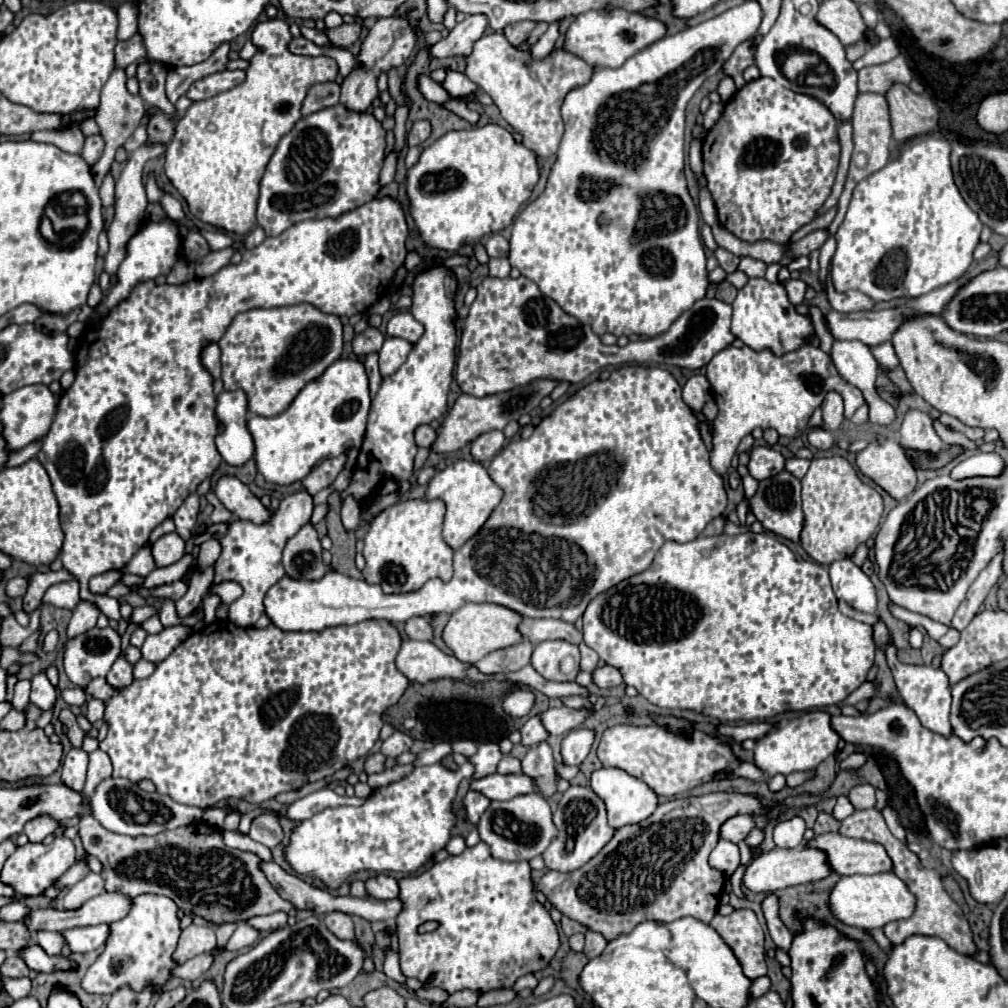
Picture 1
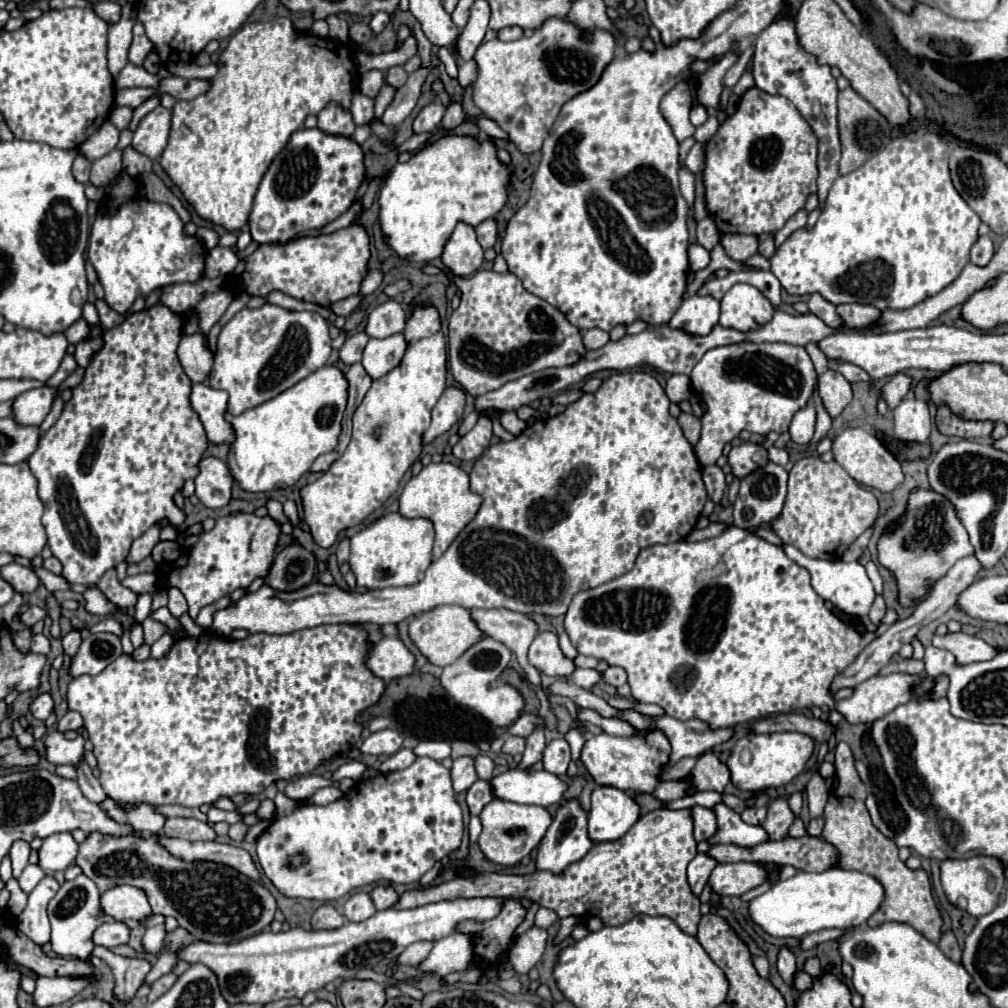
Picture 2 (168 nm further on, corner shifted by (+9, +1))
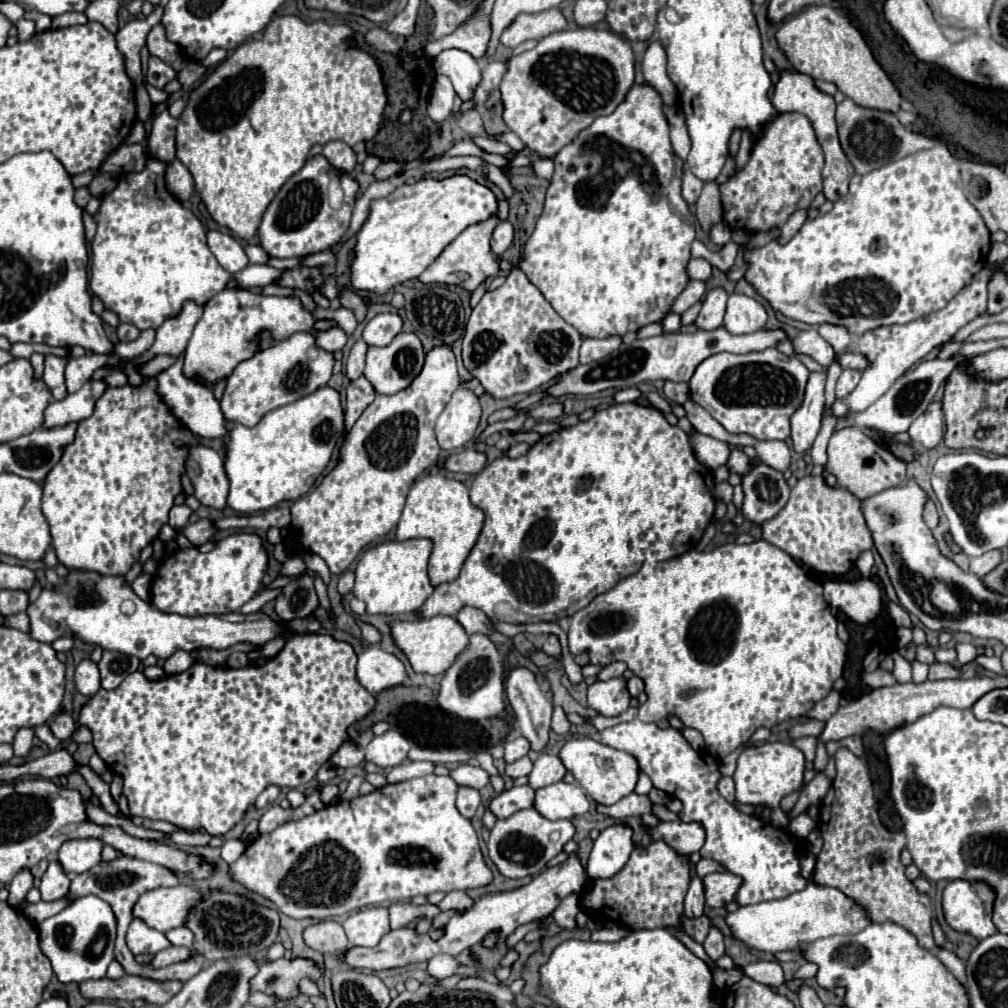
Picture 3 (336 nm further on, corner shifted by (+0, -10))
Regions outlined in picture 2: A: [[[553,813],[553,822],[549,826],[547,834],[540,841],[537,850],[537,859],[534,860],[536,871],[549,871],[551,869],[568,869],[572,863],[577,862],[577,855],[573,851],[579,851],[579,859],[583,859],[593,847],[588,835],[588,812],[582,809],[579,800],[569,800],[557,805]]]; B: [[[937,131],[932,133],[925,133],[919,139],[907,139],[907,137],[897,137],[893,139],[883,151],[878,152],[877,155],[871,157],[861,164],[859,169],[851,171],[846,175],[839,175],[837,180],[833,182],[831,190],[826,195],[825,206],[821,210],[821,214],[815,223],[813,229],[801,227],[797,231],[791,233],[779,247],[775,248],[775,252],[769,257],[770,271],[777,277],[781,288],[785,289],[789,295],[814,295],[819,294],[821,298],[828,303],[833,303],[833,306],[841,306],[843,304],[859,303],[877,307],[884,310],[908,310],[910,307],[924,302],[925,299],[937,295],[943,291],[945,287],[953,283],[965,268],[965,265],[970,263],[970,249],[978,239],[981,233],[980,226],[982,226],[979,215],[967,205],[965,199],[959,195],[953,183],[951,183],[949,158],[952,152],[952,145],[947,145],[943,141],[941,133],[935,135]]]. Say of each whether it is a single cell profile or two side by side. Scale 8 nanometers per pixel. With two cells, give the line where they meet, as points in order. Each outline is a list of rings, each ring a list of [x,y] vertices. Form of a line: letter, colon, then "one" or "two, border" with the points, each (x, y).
A: one
B: one

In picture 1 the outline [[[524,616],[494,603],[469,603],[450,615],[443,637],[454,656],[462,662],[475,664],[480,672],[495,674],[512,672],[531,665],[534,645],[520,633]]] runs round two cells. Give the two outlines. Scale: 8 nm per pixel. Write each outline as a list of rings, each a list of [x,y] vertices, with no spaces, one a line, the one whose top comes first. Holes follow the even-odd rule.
[[[487,602],[469,603],[450,615],[443,629],[443,637],[458,660],[475,664],[490,652],[524,642],[525,638],[519,629],[522,621],[522,614],[506,606]]]
[[[525,639],[520,644],[490,652],[482,660],[475,662],[475,665],[485,674],[518,671],[531,665],[533,650],[534,645]]]

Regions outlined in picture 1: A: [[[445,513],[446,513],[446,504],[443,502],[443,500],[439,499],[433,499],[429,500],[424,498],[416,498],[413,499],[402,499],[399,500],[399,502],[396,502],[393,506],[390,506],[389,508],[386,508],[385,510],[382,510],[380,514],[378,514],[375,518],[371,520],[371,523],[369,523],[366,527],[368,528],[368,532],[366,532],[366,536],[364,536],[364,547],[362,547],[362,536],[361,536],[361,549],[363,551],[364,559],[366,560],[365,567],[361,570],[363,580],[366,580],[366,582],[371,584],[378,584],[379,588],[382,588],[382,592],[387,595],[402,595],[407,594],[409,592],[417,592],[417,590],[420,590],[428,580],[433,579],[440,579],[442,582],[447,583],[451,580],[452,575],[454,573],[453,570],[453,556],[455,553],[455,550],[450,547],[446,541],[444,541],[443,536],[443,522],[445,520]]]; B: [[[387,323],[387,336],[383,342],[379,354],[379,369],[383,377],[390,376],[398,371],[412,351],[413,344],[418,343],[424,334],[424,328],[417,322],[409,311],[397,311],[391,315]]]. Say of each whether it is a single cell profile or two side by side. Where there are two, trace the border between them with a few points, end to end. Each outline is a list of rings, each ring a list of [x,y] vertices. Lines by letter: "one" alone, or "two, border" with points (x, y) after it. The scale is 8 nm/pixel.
A: one
B: two, border (387, 336), (403, 337), (412, 345)

